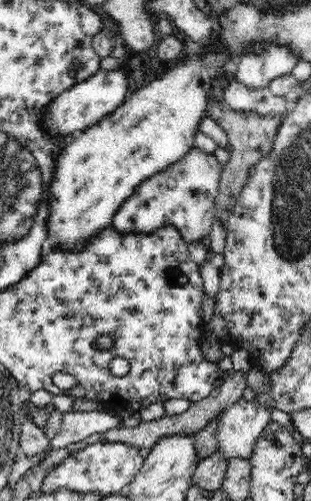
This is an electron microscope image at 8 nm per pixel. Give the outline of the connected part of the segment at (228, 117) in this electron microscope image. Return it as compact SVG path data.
M213 95L209 97L207 117L212 118L222 126L222 129L227 133L227 138L232 147L230 159L223 165L223 170L221 171L219 191L214 205L216 218L226 228L226 223L228 223L228 219L230 219L236 205L237 197L250 177L248 169L268 155L268 152L272 149L273 141L277 136L282 119L279 115L268 117L256 112L233 111L232 108L228 107L226 102L220 102Z

